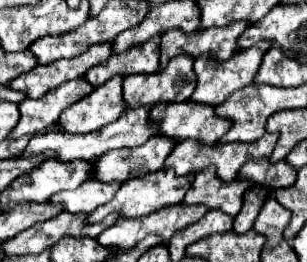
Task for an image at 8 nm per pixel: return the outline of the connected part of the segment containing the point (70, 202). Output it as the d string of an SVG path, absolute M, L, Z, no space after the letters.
M87 181L87 185L81 185L75 191L63 191L55 193L51 197L53 203L61 203L65 211L71 213L93 213L99 205L107 203L113 199L115 189L119 189L121 183L115 181L115 185L103 185L103 181Z

